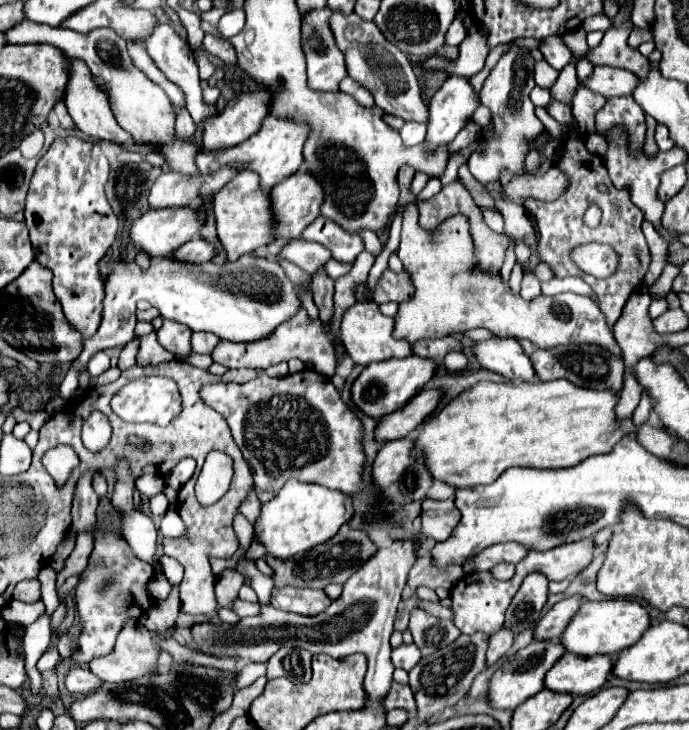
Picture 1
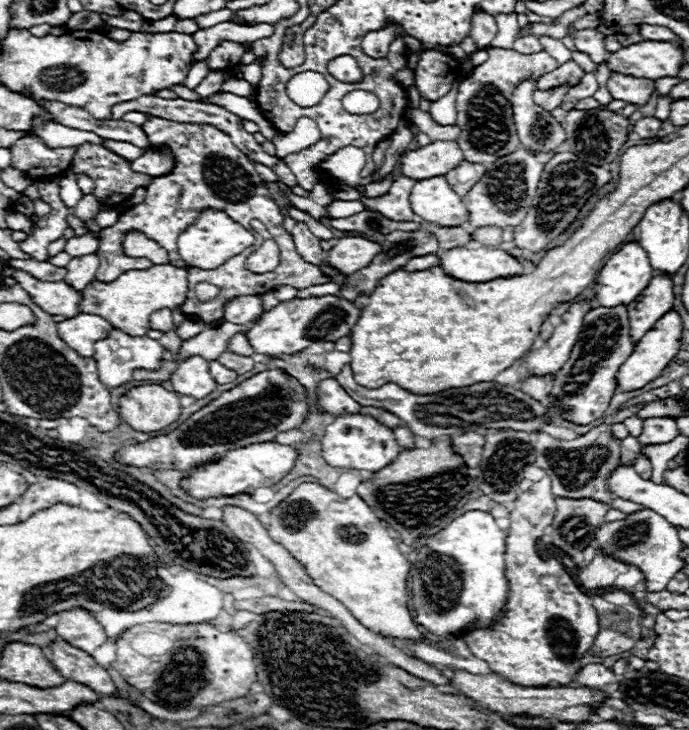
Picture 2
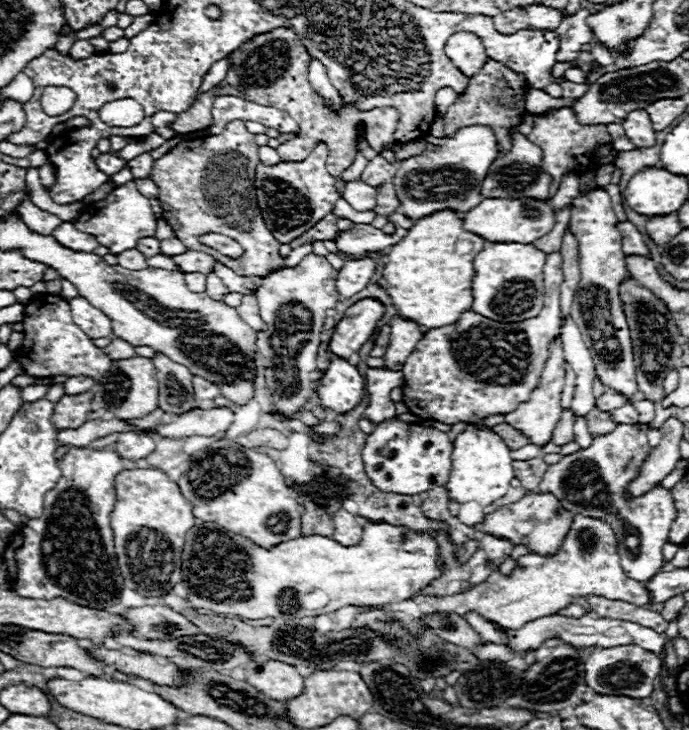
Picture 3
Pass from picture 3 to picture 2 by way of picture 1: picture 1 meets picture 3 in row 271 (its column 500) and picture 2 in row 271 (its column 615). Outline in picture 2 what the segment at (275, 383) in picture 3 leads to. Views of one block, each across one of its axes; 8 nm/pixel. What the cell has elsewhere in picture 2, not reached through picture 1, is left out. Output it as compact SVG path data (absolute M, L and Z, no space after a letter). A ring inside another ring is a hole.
M348 236L348 238L340 238L338 244L332 250L328 250L324 264L336 268L342 274L352 274L368 266L368 262L378 252L380 252L380 244L360 236Z

